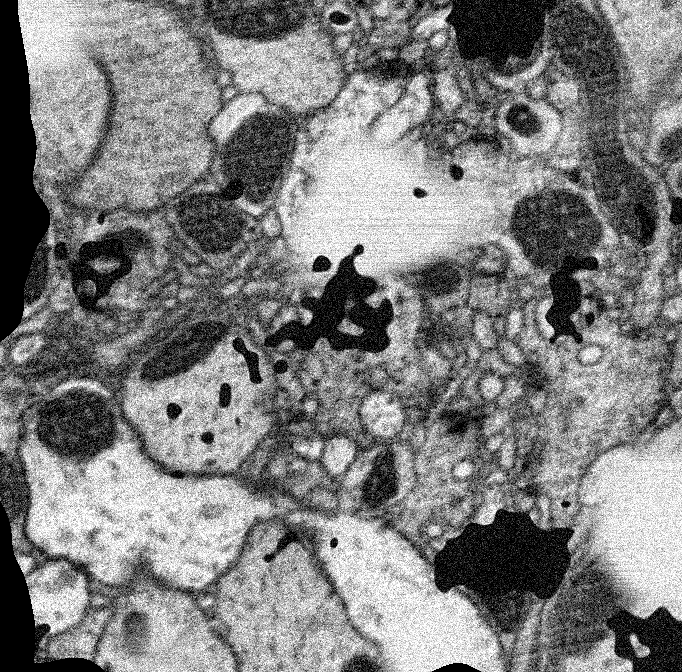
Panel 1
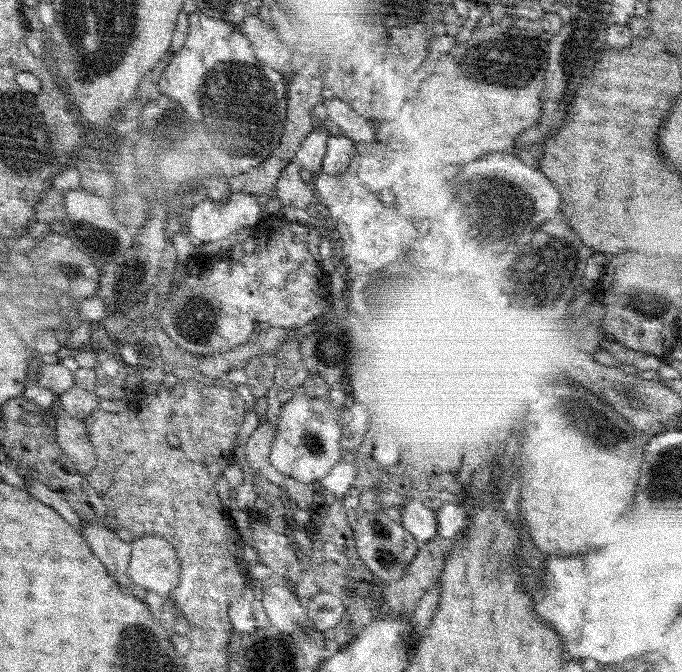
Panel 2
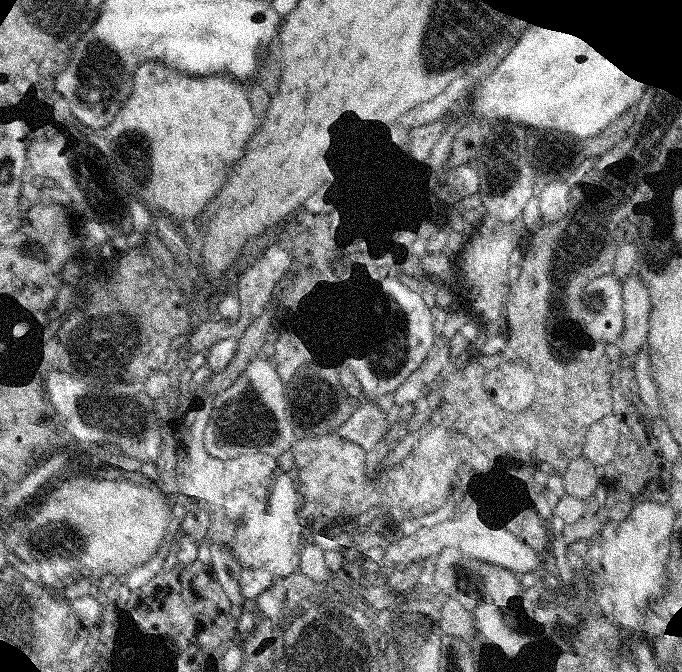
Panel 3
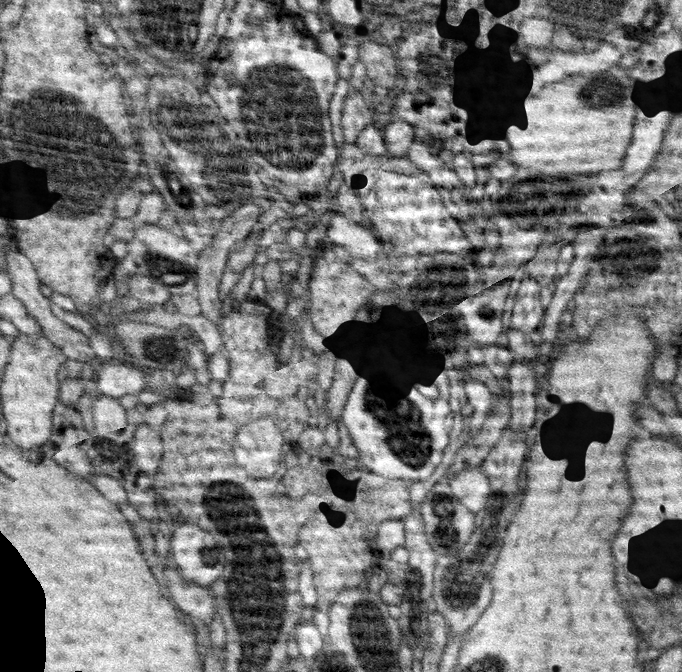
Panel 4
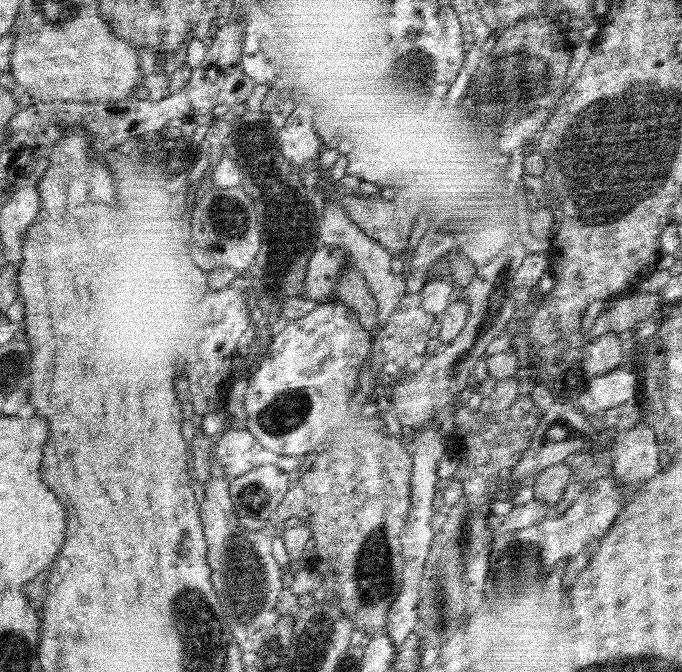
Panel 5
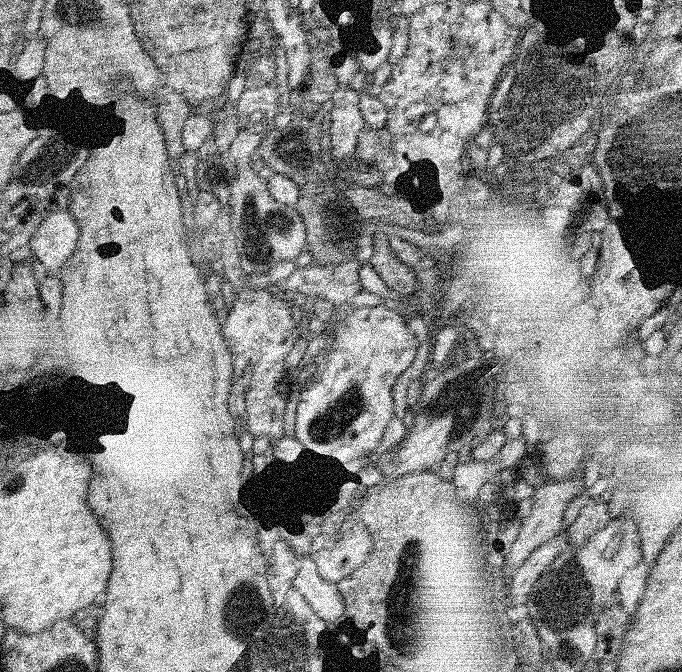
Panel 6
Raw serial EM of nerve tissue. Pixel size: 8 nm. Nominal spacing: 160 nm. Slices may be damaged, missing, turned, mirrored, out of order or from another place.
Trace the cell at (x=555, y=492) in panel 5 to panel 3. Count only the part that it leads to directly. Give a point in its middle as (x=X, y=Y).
(x=602, y=435)

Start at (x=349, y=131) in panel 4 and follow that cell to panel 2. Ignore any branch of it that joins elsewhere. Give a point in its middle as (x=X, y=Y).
(x=266, y=44)

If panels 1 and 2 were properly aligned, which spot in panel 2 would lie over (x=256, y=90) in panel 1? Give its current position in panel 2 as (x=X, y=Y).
(x=485, y=145)

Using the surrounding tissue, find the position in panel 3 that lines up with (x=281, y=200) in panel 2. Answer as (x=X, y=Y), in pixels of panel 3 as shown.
(x=339, y=565)

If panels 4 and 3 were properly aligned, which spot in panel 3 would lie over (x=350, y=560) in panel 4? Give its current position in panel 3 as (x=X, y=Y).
(x=484, y=235)

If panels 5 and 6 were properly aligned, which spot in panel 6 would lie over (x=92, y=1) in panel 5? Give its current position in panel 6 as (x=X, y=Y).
(x=133, y=19)

